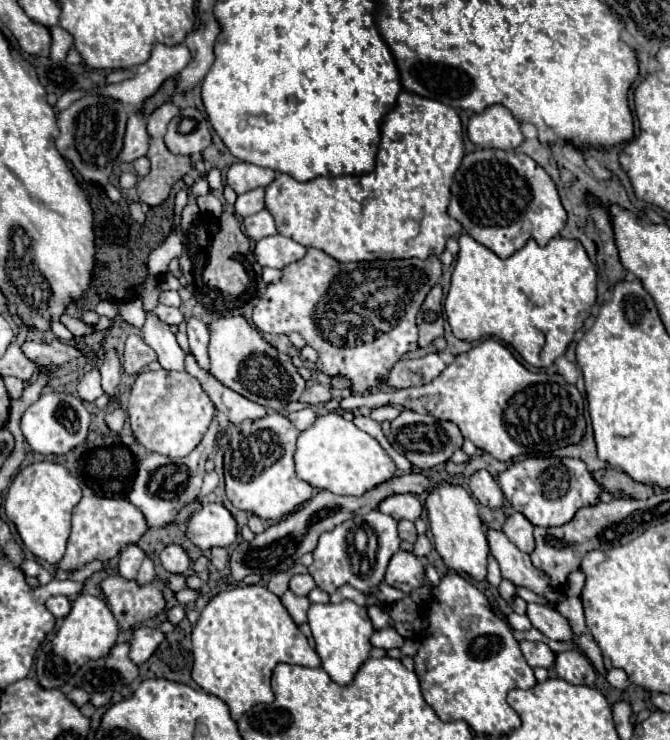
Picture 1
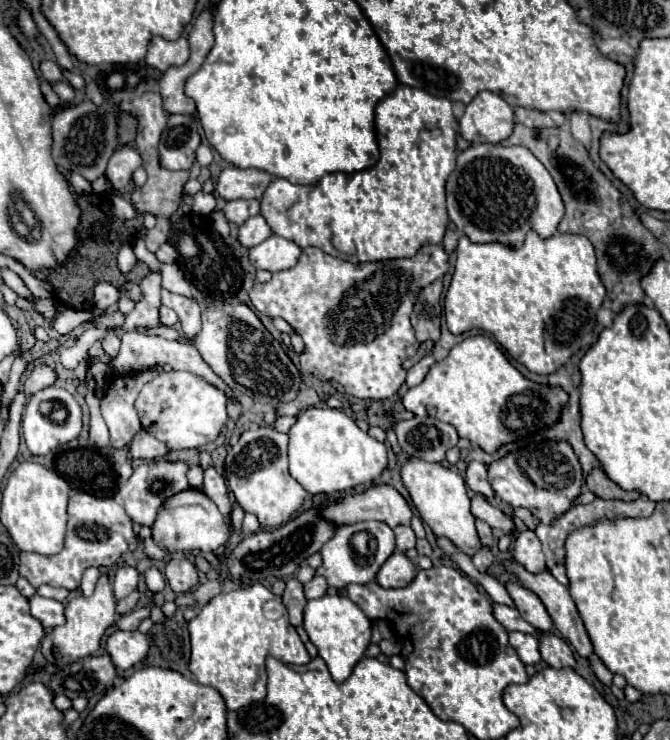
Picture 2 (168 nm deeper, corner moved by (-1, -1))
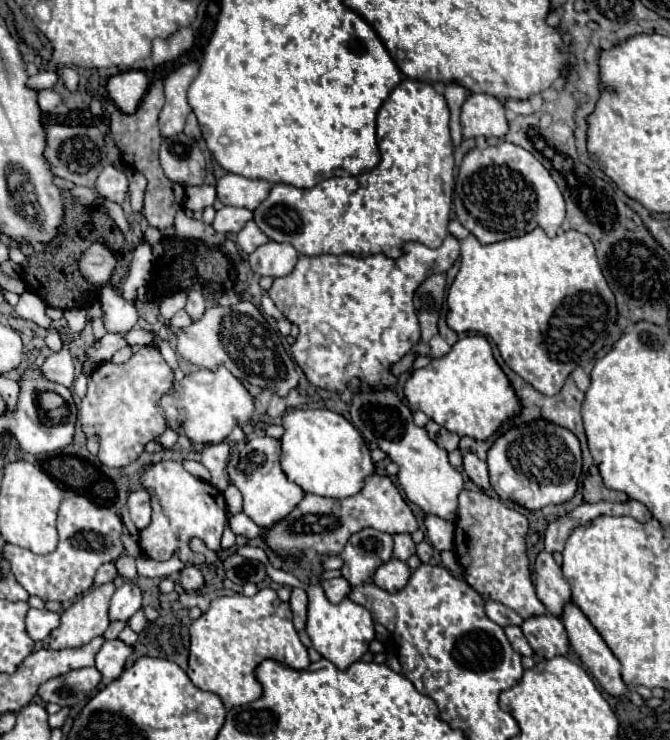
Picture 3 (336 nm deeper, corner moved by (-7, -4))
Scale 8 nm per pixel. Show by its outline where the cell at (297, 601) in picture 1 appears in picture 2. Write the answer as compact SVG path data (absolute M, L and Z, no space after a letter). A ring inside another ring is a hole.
M288 579L282 599L284 599L284 605L288 609L290 623L294 627L302 625L302 613L304 613L304 607L306 607L306 597L304 597L304 591L302 591L302 583L298 579Z

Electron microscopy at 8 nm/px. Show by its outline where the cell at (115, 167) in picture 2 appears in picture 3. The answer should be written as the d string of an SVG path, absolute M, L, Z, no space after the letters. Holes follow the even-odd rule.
M108 164L102 174L98 176L98 184L96 184L98 194L102 194L106 200L122 204L128 196L128 178L114 168L112 164Z

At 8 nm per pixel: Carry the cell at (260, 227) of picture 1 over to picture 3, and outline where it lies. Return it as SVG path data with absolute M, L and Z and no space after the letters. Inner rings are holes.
M250 220L250 222L240 230L240 234L238 234L236 242L238 242L238 246L242 248L242 252L252 254L258 246L262 246L262 244L270 242L270 238L268 238L268 236L266 236L258 226L256 226L256 222L254 222L254 220Z

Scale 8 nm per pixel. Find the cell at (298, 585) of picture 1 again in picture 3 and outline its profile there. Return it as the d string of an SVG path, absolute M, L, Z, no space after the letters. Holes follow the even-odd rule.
M340 576L340 578L332 578L332 580L324 580L322 582L322 588L324 588L324 594L326 598L332 602L332 604L338 604L342 602L348 592L350 592L350 584Z

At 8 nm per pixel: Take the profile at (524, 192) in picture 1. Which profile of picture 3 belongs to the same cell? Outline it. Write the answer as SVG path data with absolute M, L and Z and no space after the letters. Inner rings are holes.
M500 142L484 150L474 148L464 156L454 186L454 212L458 222L466 230L470 230L480 240L480 244L494 244L506 238L524 236L534 230L534 220L540 228L546 230L548 236L556 236L566 216L562 192L554 178L550 176L550 172L528 150L510 142Z

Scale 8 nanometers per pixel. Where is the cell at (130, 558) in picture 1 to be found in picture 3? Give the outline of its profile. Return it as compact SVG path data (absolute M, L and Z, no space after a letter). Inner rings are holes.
M134 582L116 588L110 604L110 620L128 620L142 606L142 592Z

